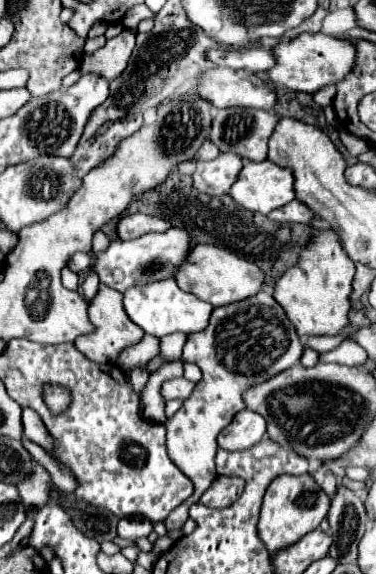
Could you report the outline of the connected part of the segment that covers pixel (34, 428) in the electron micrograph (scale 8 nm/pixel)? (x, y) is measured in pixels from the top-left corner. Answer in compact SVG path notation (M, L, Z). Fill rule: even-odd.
M25 407L21 417L23 417L21 421L23 421L23 433L25 433L25 437L31 439L31 441L35 441L41 447L43 445L47 447L47 443L51 443L51 439L47 439L47 429L43 427L43 421L39 419L39 415L33 409Z

